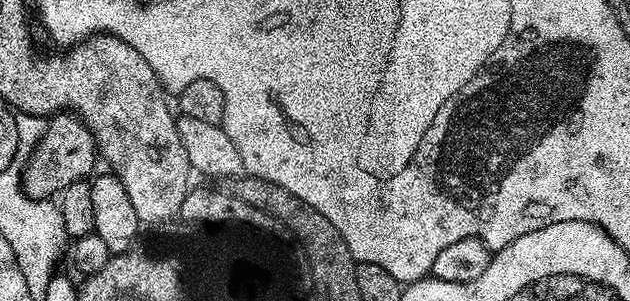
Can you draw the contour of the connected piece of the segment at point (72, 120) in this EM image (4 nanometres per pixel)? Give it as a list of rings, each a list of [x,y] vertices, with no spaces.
[[[61,111],[48,121],[41,141],[32,149],[23,166],[23,187],[26,194],[41,199],[57,196],[71,181],[82,181],[93,176],[98,150],[96,139],[88,126],[71,111]]]

